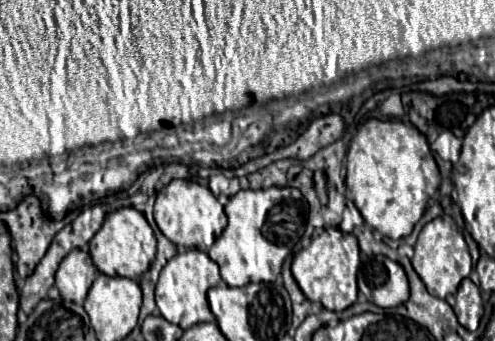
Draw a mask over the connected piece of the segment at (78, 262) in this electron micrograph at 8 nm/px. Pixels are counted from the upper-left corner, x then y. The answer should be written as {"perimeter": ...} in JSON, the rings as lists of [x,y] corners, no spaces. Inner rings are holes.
{"perimeter":[[[75,249],[73,253],[69,253],[69,257],[65,257],[65,261],[61,261],[55,273],[55,287],[59,289],[65,301],[83,305],[95,277],[97,277],[97,269],[89,253]]]}

